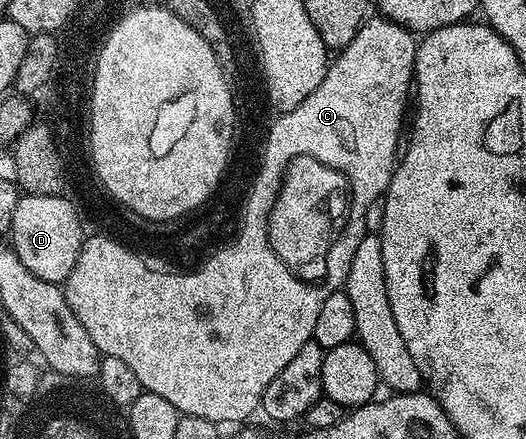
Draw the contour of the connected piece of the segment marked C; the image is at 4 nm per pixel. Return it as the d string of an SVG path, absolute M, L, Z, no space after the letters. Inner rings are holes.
M368 16L360 25L357 35L353 35L353 43L349 43L345 48L334 54L333 60L328 64L325 71L325 79L321 79L317 91L313 91L313 95L309 95L309 99L305 99L305 103L293 107L287 113L280 113L280 122L275 125L273 130L269 131L267 135L269 144L266 164L263 164L262 176L259 176L253 196L250 199L250 205L247 205L246 229L243 230L242 240L239 240L236 246L232 246L231 257L223 257L223 265L211 265L204 273L198 273L197 279L194 279L194 277L188 279L163 278L158 277L155 273L147 272L147 269L143 268L143 264L140 264L139 260L131 258L127 247L109 252L103 241L84 240L79 249L77 263L65 282L67 302L73 311L73 315L77 315L77 319L81 319L81 327L85 327L85 331L89 331L89 339L93 339L93 343L99 348L103 357L116 357L124 361L137 374L137 379L141 379L146 392L161 395L161 399L173 403L173 407L177 407L177 411L184 417L200 417L216 423L224 423L223 421L243 421L254 409L256 412L260 408L265 395L265 387L269 387L269 383L273 383L273 379L277 379L277 375L291 362L293 355L297 355L297 351L301 351L301 347L305 347L305 343L313 340L313 327L317 327L317 314L321 312L325 299L329 299L332 291L339 291L344 288L349 275L349 263L353 263L353 255L357 252L357 246L361 244L361 239L368 236L365 227L365 211L369 211L369 203L373 203L373 199L383 197L391 186L391 176L395 173L397 154L401 149L399 132L403 129L403 112L407 109L407 97L409 101L409 94L412 92L415 76L416 34L406 29L405 26L390 21L388 17L374 16ZM297 156L312 156L313 159L319 160L321 164L335 168L347 177L347 184L350 186L349 212L346 215L341 232L334 238L329 247L325 284L300 281L296 278L287 269L285 263L271 250L270 240L267 238L267 220L270 219L271 208L278 197L280 187L282 187L284 169Z

